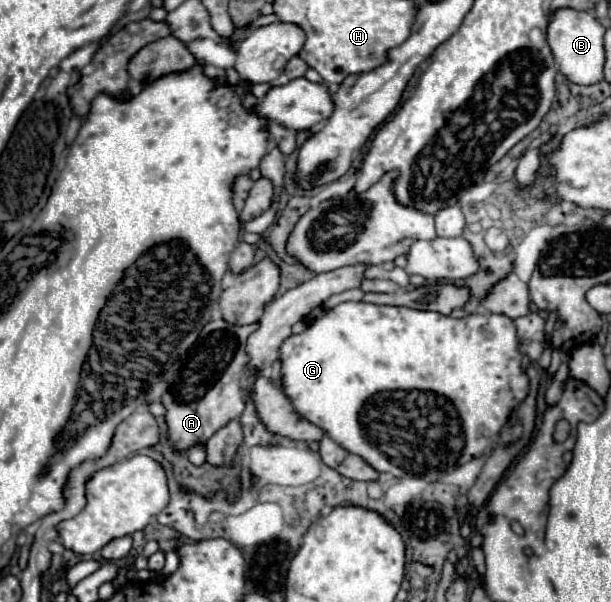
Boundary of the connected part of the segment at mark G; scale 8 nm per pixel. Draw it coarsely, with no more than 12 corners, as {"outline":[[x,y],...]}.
{"outline":[[342,302],[280,346],[300,418],[396,478],[528,392],[514,322]]}

